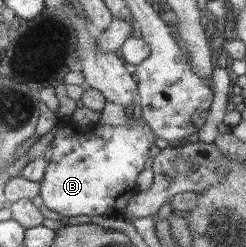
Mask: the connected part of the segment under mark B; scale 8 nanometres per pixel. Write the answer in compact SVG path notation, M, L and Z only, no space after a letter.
M129 117L130 124L112 126L97 122L92 125L80 125L74 120L60 120L51 142L52 156L45 179L41 182L41 197L45 206L60 216L78 217L78 215L109 215L124 218L126 207L138 190L138 175L144 171L146 161L150 159L150 149L154 147L156 134L144 117Z

